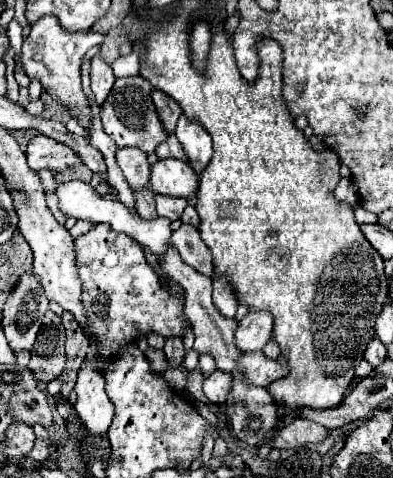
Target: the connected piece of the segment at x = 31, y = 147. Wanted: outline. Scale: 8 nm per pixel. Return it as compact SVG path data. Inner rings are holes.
M42 134L30 140L30 144L26 146L26 158L32 170L62 170L66 166L80 164L80 158L68 146L62 146L60 142L54 142L54 138Z

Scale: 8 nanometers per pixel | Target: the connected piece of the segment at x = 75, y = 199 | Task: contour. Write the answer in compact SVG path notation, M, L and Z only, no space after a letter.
M60 182L56 184L56 196L58 196L58 208L66 218L76 218L76 220L90 220L90 222L106 222L112 226L112 230L122 232L132 236L134 240L138 240L144 248L148 248L152 254L162 256L170 244L170 222L166 222L164 218L156 218L156 220L144 220L140 218L136 212L130 212L122 202L118 200L104 200L102 196L98 196L94 192L94 188L86 182Z

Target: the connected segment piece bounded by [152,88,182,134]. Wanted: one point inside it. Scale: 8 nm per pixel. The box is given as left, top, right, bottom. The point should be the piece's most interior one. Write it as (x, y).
(167, 107)

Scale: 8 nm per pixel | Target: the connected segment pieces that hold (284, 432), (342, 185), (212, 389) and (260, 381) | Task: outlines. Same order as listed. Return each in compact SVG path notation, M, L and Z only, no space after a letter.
M296 418L286 428L282 428L272 438L270 444L276 446L278 450L288 450L288 448L296 448L308 442L320 442L326 436L328 436L328 430L324 426L318 426L316 422L310 422L304 418Z
M342 178L342 180L338 182L338 186L334 188L334 196L336 196L338 202L344 202L344 204L348 204L348 206L352 206L352 208L358 204L356 188L354 188L354 184L352 184L350 178Z
M216 370L208 380L204 380L204 394L212 404L224 404L232 390L232 374Z
M242 354L238 358L238 368L244 374L246 384L268 386L270 382L284 378L288 374L288 366L278 360L270 360L264 354Z

